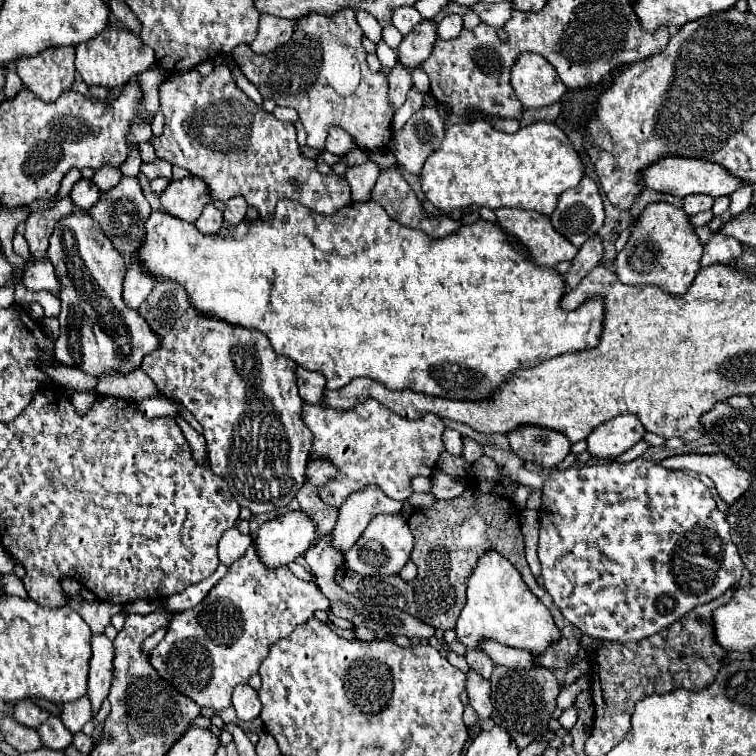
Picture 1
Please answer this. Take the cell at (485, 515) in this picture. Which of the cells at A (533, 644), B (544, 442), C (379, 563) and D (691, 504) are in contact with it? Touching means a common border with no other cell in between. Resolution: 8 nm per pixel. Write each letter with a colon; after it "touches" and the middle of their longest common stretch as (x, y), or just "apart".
A: touches (513, 566)
B: apart
C: touches (368, 575)
D: touches (550, 595)

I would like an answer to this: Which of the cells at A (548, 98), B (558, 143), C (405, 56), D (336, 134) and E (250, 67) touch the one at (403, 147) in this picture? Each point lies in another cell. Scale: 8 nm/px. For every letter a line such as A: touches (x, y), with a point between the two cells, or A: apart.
A: apart
B: touches (433, 151)
C: apart
D: apart
E: touches (389, 139)

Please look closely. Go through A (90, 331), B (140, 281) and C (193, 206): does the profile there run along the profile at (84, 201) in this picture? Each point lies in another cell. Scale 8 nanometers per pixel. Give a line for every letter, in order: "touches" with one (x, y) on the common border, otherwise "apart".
A: touches (81, 208)
B: apart
C: apart

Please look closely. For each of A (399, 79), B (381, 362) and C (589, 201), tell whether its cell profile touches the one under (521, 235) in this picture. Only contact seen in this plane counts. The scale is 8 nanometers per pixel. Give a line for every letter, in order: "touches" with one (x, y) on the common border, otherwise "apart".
A: apart
B: touches (521, 247)
C: touches (562, 234)

